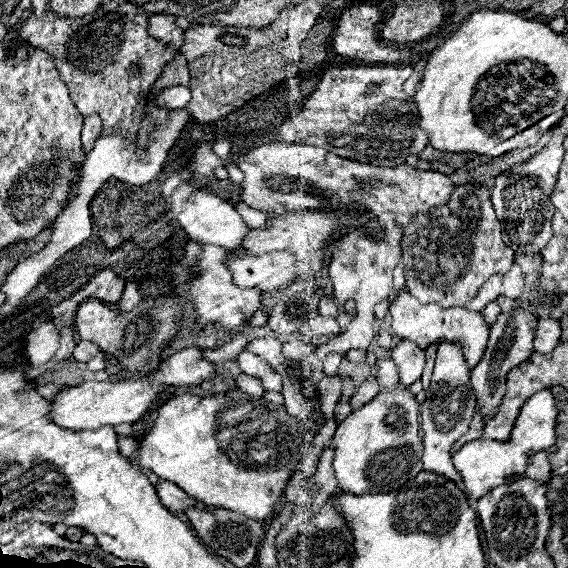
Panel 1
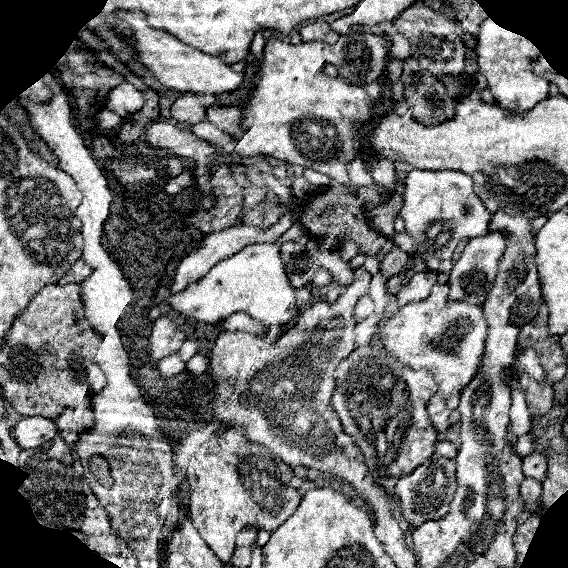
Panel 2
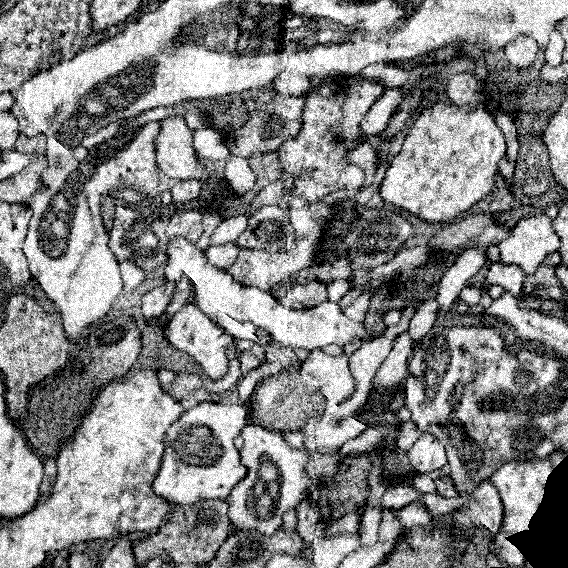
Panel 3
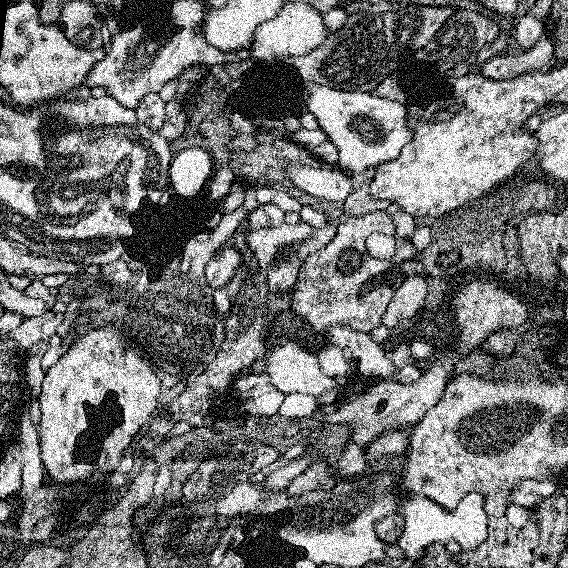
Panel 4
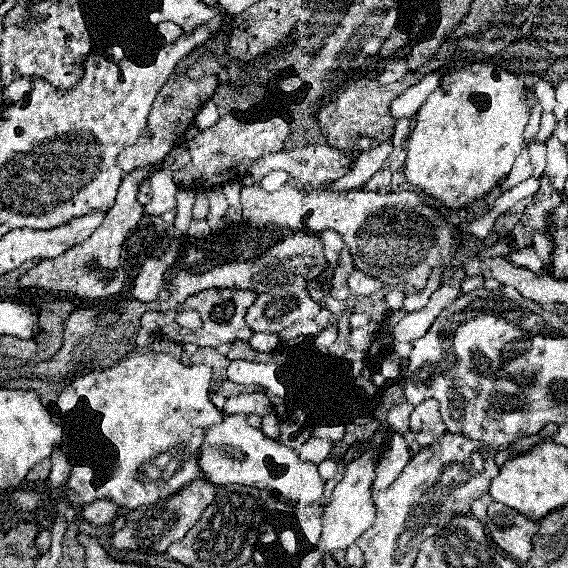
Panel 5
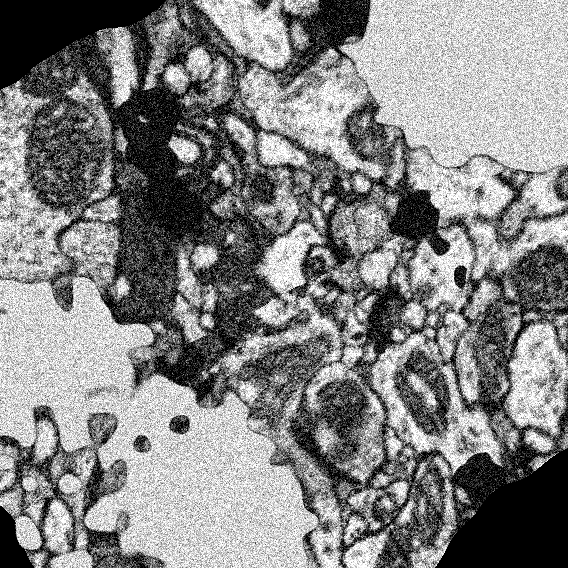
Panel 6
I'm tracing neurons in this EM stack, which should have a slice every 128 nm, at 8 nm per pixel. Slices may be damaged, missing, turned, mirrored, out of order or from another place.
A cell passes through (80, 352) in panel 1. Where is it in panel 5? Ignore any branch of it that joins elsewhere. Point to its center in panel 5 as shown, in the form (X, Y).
(133, 434)

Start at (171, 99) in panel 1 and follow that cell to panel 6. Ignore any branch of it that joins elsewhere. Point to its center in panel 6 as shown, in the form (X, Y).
(123, 286)

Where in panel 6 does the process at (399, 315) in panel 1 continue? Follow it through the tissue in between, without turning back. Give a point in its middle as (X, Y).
(425, 404)

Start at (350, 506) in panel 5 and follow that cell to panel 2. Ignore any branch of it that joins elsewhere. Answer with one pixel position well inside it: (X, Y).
(442, 206)

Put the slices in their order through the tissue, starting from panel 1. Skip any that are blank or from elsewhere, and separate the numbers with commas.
1, 2, 6, 5, 4, 3

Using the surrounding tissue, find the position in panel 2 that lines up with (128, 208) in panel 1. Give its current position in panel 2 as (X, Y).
(132, 240)

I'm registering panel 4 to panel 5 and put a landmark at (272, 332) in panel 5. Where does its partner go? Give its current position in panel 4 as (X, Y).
(296, 225)

